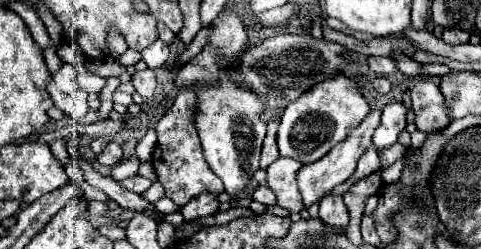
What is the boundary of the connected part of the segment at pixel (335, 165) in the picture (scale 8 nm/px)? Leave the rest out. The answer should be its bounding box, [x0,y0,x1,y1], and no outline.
[297,111,381,207]

